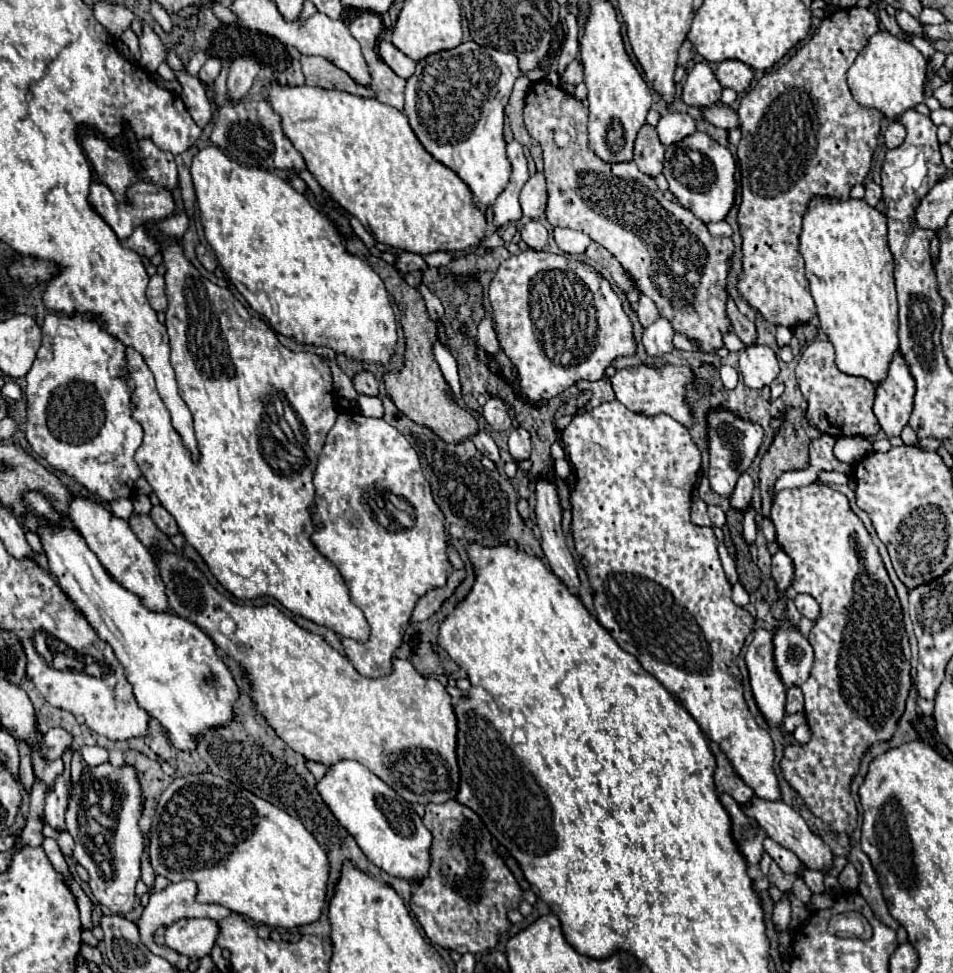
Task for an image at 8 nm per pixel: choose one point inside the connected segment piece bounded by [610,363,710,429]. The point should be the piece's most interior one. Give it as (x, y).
(649, 390)

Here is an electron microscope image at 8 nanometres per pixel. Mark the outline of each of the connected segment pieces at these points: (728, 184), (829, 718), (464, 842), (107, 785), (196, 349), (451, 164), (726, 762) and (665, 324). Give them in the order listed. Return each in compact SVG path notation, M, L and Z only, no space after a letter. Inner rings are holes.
M694 133L682 143L666 147L664 177L670 183L670 193L680 201L682 207L692 211L704 225L724 221L736 199L736 163L732 153L714 141L708 133Z
M814 483L814 485L806 485L806 487L796 487L796 489L782 489L774 495L774 501L772 501L772 523L776 527L776 541L780 545L780 549L792 559L794 563L794 581L792 581L792 587L798 591L798 593L808 593L812 595L818 605L820 605L820 615L818 619L814 621L814 629L810 631L808 635L808 641L814 649L814 665L812 665L812 671L810 671L810 677L808 681L802 685L802 693L804 693L804 699L806 699L806 707L804 707L804 713L806 713L806 721L812 729L812 739L810 743L806 743L806 747L786 747L784 749L784 759L782 759L782 769L784 769L784 777L790 781L790 785L800 793L800 797L804 799L804 803L808 805L808 809L824 819L826 823L830 823L832 827L832 833L835 836L839 834L852 834L857 827L858 812L857 810L848 810L848 803L846 803L846 797L850 797L850 783L852 779L856 777L858 769L860 769L860 761L864 757L864 753L868 751L870 745L874 743L880 743L880 741L890 741L898 729L898 721L900 717L904 715L904 709L906 709L906 699L908 699L908 691L912 687L912 681L910 681L910 645L908 645L908 635L906 635L906 629L904 629L904 619L902 619L902 609L900 609L900 601L896 597L896 591L894 591L894 585L884 569L884 563L878 555L878 549L874 547L864 523L854 515L854 511L850 509L848 505L848 499L834 491L830 485L826 483Z
M458 801L450 803L428 803L424 825L432 833L432 845L430 845L430 869L424 879L420 879L414 885L412 897L410 897L410 909L416 915L418 923L422 925L428 939L450 951L458 953L482 953L490 951L498 945L498 939L504 937L510 931L508 911L518 909L522 903L522 889L510 869L506 867L504 859L494 851L492 847L492 835L482 823L482 819L468 807L464 807Z
M110 763L82 773L66 811L66 831L74 837L72 855L88 871L88 883L96 901L114 915L132 911L136 901L134 887L140 881L140 857L144 851L144 837L138 827L140 815L140 785L134 769L126 765L112 767Z
M172 243L170 247L166 247L162 251L164 257L164 265L166 265L166 283L168 283L168 309L166 309L166 327L170 333L170 347L172 347L172 367L176 371L176 381L180 387L180 397L186 401L188 409L192 411L194 417L194 427L196 427L196 439L198 439L198 447L200 447L200 463L192 463L190 453L186 451L186 447L182 445L180 435L174 431L172 423L170 423L170 415L168 409L162 405L160 395L156 391L155 379L150 369L146 365L142 355L138 355L134 349L126 351L126 361L128 361L128 385L132 389L132 417L142 425L144 429L144 441L142 447L136 451L136 461L146 477L146 481L152 485L156 497L160 499L160 505L176 519L180 533L186 537L186 541L200 553L200 557L206 561L208 569L212 571L212 575L218 579L218 583L230 591L236 599L242 601L252 601L258 597L274 597L280 605L284 605L288 611L292 611L294 615L300 615L304 619L314 621L316 625L324 625L328 629L332 629L338 637L350 637L356 639L358 643L366 643L370 637L370 627L368 621L364 617L364 613L350 601L348 595L348 587L340 575L340 571L336 569L336 565L332 561L328 561L312 543L312 535L316 533L316 525L312 521L312 513L314 513L314 497L316 497L316 489L314 489L314 471L318 465L318 457L320 451L326 443L326 435L328 431L334 427L336 423L336 409L334 409L334 391L332 391L332 373L326 361L322 361L318 355L310 353L310 351L300 351L294 353L288 347L284 347L276 333L264 323L260 321L256 315L252 315L226 287L218 287L212 281L208 281L206 277L202 277L202 273L182 255L182 247L178 243ZM266 371L274 371L272 377L268 377ZM276 395L282 395L282 401L276 401Z
M466 41L466 43L462 43L460 47L456 47L454 51L440 51L438 55L430 55L430 57L422 59L422 63L416 65L416 73L406 81L406 107L404 107L404 111L406 111L408 119L410 119L412 131L416 133L416 137L420 139L420 143L424 145L424 149L426 149L436 161L440 161L442 165L446 165L448 169L452 169L452 171L470 187L474 207L478 207L482 213L484 213L486 209L494 207L498 195L506 189L508 179L510 179L510 173L512 173L512 165L510 165L510 159L508 159L508 155L506 155L506 141L504 141L504 135L502 135L502 125L504 125L504 107L506 107L508 99L510 99L514 81L516 81L518 77L522 77L522 71L520 71L520 67L518 67L518 57L516 57L514 53L502 53L502 51L496 51L496 49L492 49L492 47L482 47L482 45L474 43L474 41Z
M708 741L714 757L716 757L716 773L714 773L714 779L716 779L716 789L732 795L740 805L750 805L752 799L754 799L754 791L740 779L740 775L734 771L730 759L720 751L718 743L714 741Z
M660 317L650 327L644 329L642 343L644 343L648 355L658 357L658 355L664 355L664 353L672 351L672 337L674 337L672 323L668 319Z

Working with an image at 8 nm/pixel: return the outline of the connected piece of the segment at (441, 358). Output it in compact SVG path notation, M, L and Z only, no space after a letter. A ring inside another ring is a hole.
M436 341L434 345L436 345L436 347L434 347L436 361L438 361L438 365L440 365L442 373L444 373L444 379L446 379L446 383L448 383L452 395L454 395L456 399L462 399L462 385L460 385L460 381L458 381L458 365L456 365L456 359L450 355L450 351L448 351L444 345L440 345L440 341Z

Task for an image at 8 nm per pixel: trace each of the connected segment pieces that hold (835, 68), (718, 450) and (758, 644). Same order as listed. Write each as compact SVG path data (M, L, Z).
M850 7L838 9L824 17L812 39L796 51L790 61L776 71L766 73L752 91L748 91L738 107L742 139L738 143L738 163L742 175L742 203L738 211L738 225L742 233L742 279L738 283L740 295L760 311L760 315L784 327L808 323L816 317L816 305L810 295L808 279L804 275L804 259L800 253L802 219L812 199L846 201L850 189L864 183L874 149L878 145L882 113L858 105L846 85L846 73L856 55L866 47L868 39L878 33L878 19L870 9Z
M718 411L708 415L708 439L710 439L710 485L712 491L716 491L722 497L730 497L734 493L738 477L750 467L752 459L758 453L758 447L762 445L762 427L754 425L750 421L738 419L730 411Z
M758 629L746 649L746 665L750 671L750 685L754 699L770 725L780 725L786 711L786 687L774 665L772 633Z

